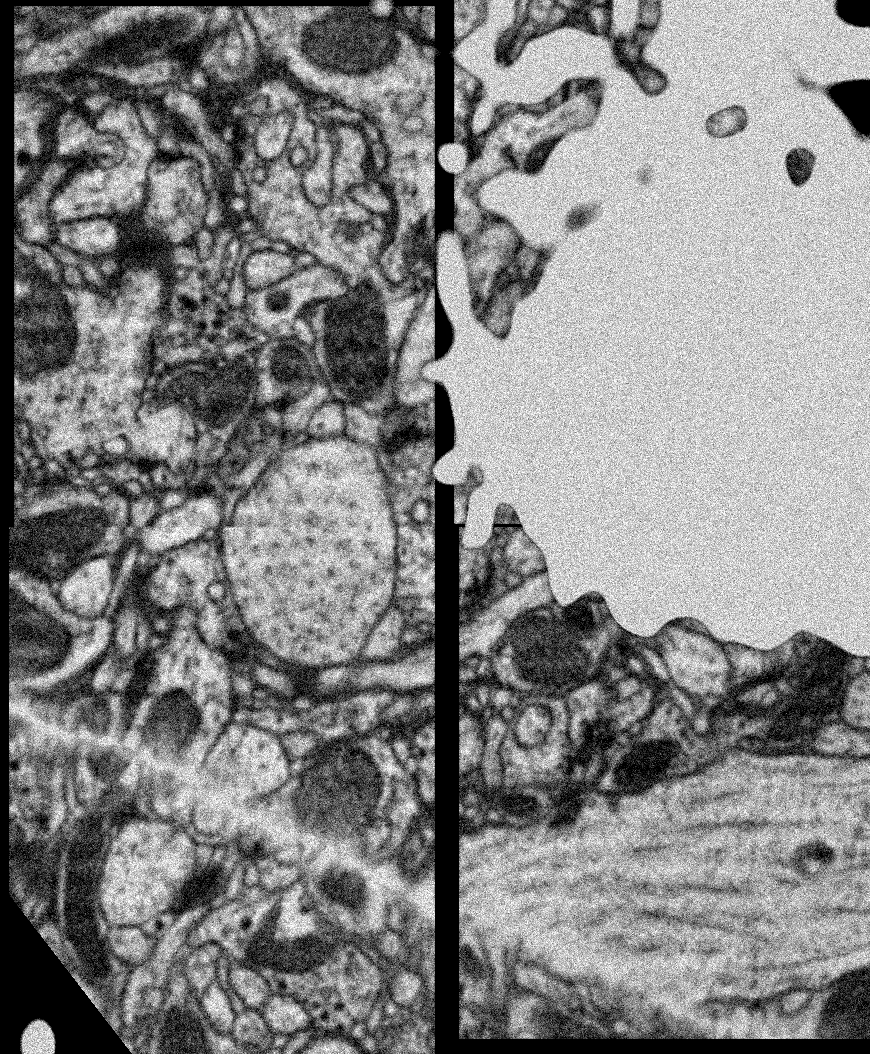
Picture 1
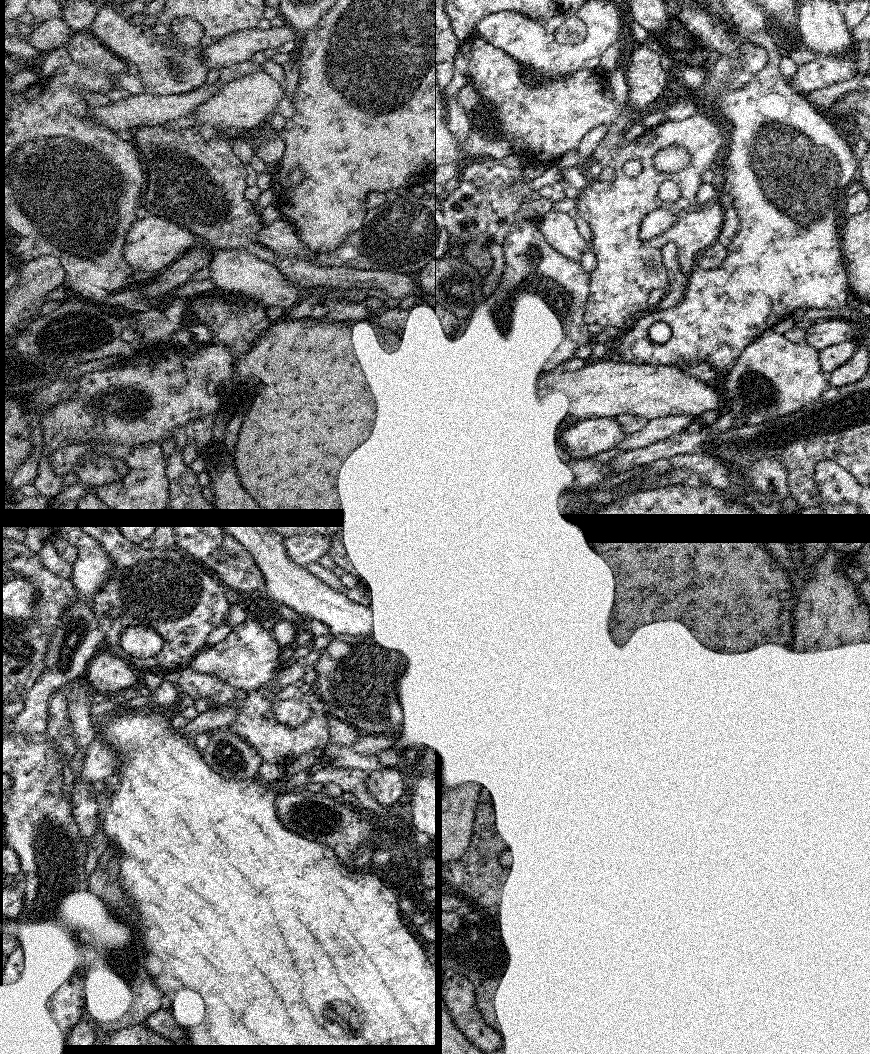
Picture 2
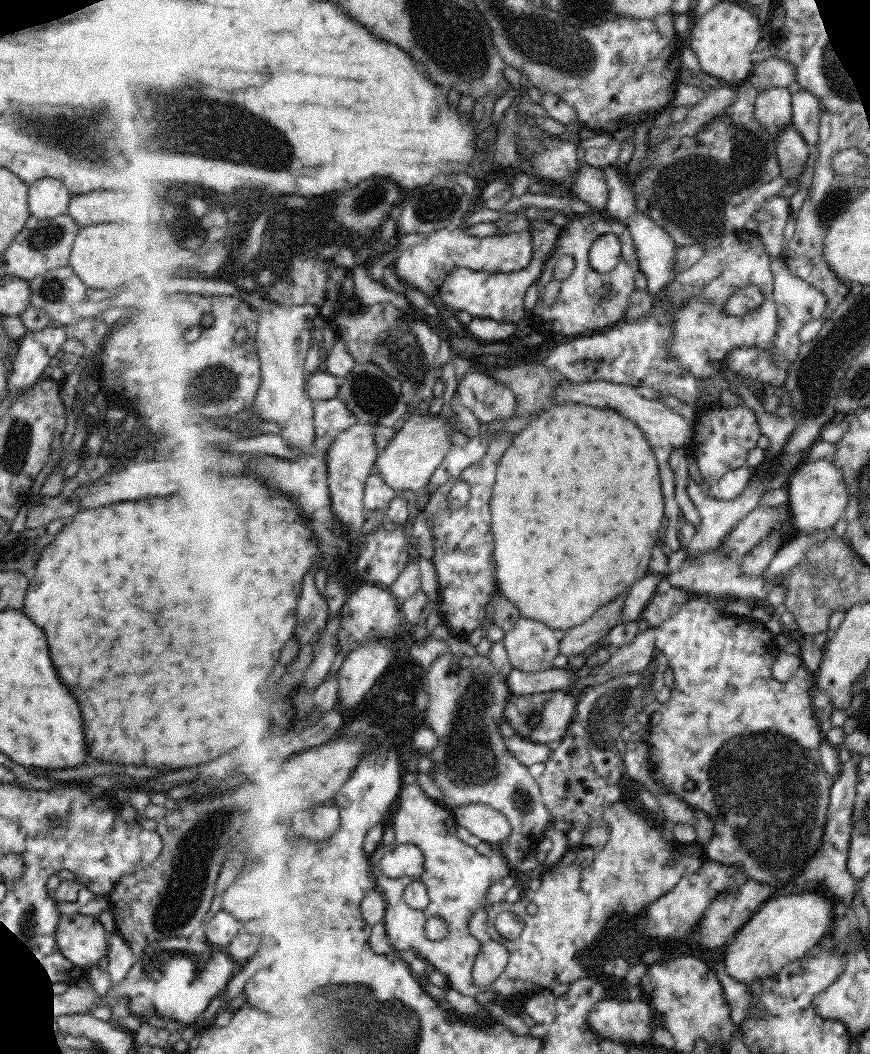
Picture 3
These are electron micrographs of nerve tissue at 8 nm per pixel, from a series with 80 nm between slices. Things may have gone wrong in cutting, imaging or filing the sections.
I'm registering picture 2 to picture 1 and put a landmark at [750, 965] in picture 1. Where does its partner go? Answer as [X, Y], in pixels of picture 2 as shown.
[219, 1024]

